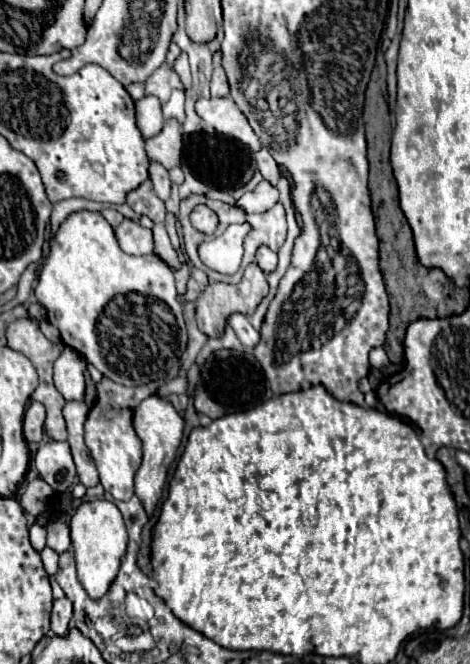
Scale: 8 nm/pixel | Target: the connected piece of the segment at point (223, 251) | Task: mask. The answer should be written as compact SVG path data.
M245 223L240 226L229 226L223 235L219 238L211 240L207 245L207 240L199 246L199 256L203 260L203 264L207 267L221 272L221 274L235 274L241 266L243 257L243 241L245 236L251 231L251 226Z

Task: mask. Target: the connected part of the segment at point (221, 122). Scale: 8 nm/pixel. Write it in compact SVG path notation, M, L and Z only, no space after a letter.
M201 98L195 106L197 114L213 126L219 134L233 136L245 146L249 146L251 154L261 150L261 142L249 126L247 118L237 110L237 104L231 98Z

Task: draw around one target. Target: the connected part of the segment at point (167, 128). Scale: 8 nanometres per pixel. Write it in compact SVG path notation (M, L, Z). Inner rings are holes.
M167 120L161 134L145 142L145 152L149 160L163 164L167 170L181 164L182 148L181 124L177 120Z

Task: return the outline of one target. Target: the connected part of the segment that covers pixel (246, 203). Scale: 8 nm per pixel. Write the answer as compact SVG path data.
M261 180L259 186L253 190L253 192L246 192L245 196L241 196L237 200L237 206L243 208L247 214L263 214L267 212L269 208L273 208L279 200L279 194L277 194L277 188L271 186L269 182Z

